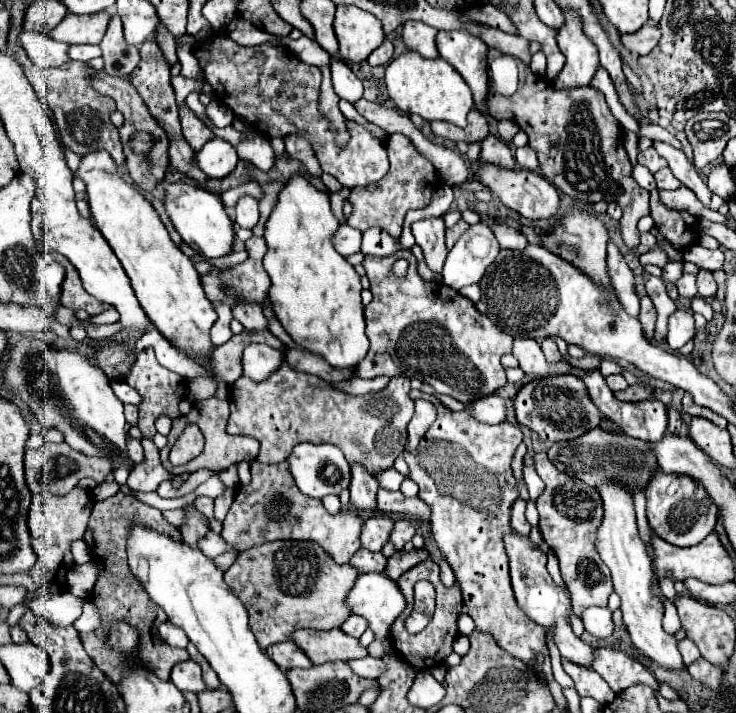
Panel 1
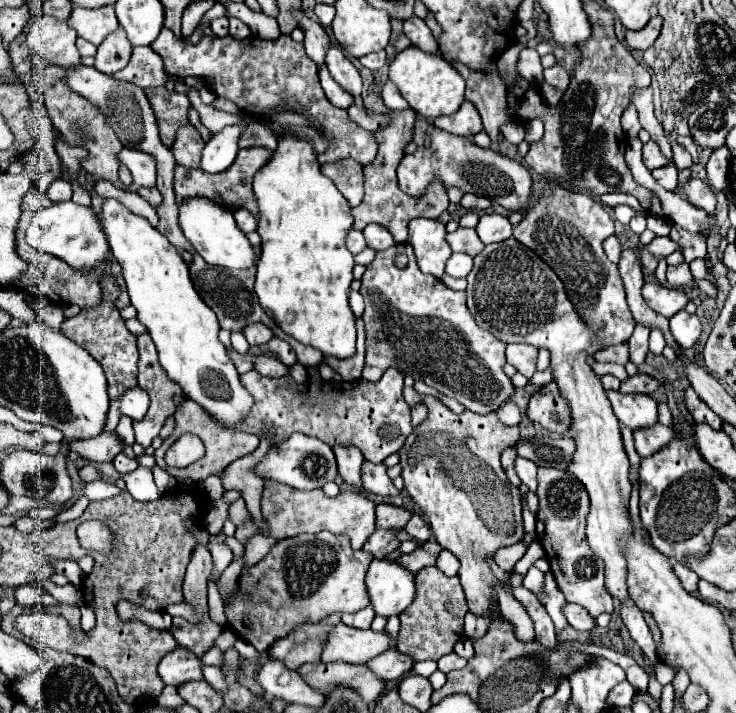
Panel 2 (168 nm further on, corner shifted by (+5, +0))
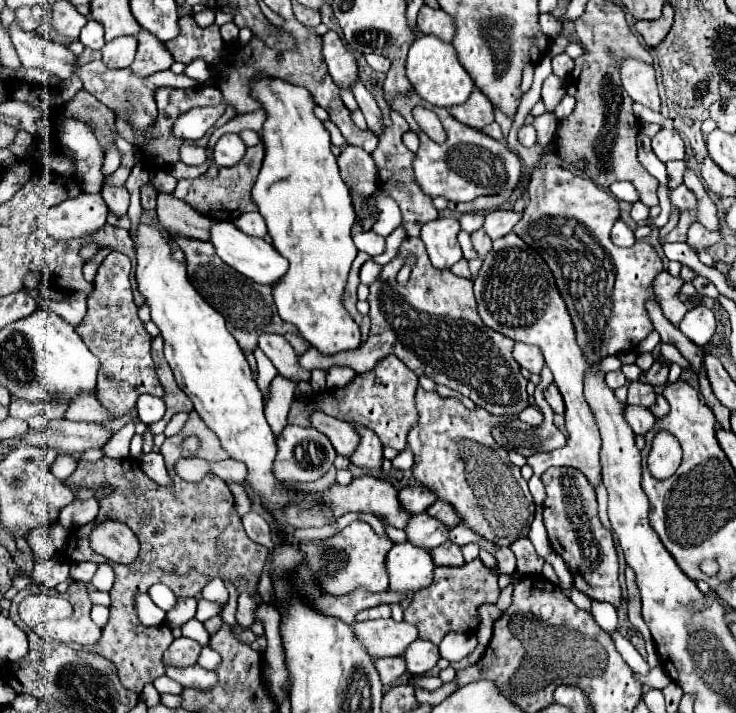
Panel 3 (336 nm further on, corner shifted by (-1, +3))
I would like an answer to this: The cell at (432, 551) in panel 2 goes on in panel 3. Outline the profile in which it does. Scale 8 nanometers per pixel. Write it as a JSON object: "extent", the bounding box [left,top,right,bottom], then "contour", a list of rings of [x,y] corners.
{"extent":[430,543,464,567],"contour":[[[444,543],[436,549],[430,551],[432,553],[432,559],[436,565],[448,565],[448,567],[458,567],[458,565],[464,565],[464,557],[462,557],[462,551],[458,545],[454,543]]]}

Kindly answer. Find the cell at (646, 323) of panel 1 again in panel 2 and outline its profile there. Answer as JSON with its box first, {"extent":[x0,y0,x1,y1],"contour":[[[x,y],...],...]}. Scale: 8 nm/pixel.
{"extent":[642,282,688,318],"contour":[[[656,282],[654,284],[644,284],[642,296],[654,312],[658,312],[666,318],[672,318],[680,308],[684,308],[688,304],[686,292],[676,290],[676,288],[664,288]]]}

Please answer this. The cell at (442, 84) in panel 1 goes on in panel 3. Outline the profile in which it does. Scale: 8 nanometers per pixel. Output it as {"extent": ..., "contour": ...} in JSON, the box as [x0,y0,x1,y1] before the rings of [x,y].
{"extent":[406,35,474,109],"contour":[[[420,35],[412,43],[412,47],[408,51],[408,61],[406,61],[406,75],[408,75],[414,91],[436,107],[450,109],[454,105],[460,105],[470,97],[470,93],[474,89],[474,81],[470,79],[466,69],[460,65],[452,43],[446,43],[434,35]]]}

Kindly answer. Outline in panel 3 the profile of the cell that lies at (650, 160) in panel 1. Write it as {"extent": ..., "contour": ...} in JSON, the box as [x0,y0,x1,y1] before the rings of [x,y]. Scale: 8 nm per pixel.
{"extent":[652,127,684,163],"contour":[[[662,127],[652,137],[652,149],[662,163],[668,163],[672,159],[684,159],[684,141],[672,127]]]}

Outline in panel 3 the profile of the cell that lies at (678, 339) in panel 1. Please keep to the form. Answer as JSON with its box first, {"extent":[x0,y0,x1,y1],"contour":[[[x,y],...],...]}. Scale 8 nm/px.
{"extent":[680,305,716,347],"contour":[[[696,305],[696,307],[688,309],[688,313],[684,315],[684,319],[680,323],[680,331],[690,341],[694,341],[698,347],[704,347],[716,331],[714,313],[706,305]]]}

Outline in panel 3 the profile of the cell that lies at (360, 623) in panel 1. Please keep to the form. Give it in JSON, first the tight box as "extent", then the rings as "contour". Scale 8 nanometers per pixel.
{"extent":[356,605,390,621],"contour":[[[376,605],[376,607],[372,607],[372,609],[364,609],[362,613],[356,615],[356,621],[380,619],[380,617],[390,617],[390,605]]]}

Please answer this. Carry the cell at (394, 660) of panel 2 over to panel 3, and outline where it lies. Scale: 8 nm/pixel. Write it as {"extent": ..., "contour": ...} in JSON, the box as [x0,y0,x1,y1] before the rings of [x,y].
{"extent":[402,639,440,675],"contour":[[[418,639],[416,643],[412,643],[406,653],[402,655],[406,659],[406,665],[408,665],[408,671],[412,675],[422,675],[426,671],[430,671],[438,659],[440,659],[440,651],[438,647],[434,647],[434,643],[430,641],[422,641]]]}

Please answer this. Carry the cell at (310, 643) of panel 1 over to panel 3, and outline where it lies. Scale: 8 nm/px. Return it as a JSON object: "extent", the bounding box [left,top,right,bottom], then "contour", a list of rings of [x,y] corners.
{"extent":[354,619,418,657],"contour":[[[374,619],[354,623],[358,641],[370,651],[372,657],[402,655],[410,643],[418,639],[418,629],[406,621]]]}

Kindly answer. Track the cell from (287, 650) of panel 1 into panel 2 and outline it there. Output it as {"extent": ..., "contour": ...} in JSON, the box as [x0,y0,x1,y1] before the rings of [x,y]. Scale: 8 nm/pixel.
{"extent":[268,614,340,670],"contour":[[[332,614],[320,624],[298,626],[288,636],[276,640],[270,646],[268,656],[284,662],[284,666],[288,666],[290,670],[296,670],[306,662],[318,662],[326,634],[338,622],[340,622],[340,614]]]}

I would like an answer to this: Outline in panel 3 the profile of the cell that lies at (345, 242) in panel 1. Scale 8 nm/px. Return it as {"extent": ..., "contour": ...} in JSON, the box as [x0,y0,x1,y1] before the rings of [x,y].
{"extent":[354,231,386,255],"contour":[[[360,231],[354,235],[354,245],[368,253],[368,255],[380,255],[384,249],[386,249],[386,243],[384,243],[384,237],[382,235],[376,235],[374,231]]]}

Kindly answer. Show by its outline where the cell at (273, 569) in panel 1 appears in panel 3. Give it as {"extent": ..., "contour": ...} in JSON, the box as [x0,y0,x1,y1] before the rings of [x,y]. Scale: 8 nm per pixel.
{"extent":[302,521,394,595],"contour":[[[354,521],[334,537],[320,543],[306,543],[302,551],[308,557],[308,567],[316,575],[324,591],[332,595],[346,595],[356,587],[366,587],[368,591],[386,591],[386,553],[394,543],[386,535],[378,535],[368,523]]]}

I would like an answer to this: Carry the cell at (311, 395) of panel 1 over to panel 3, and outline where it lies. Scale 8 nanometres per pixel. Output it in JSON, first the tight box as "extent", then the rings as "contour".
{"extent":[288,355,418,451],"contour":[[[386,355],[386,359],[382,359],[382,363],[378,363],[378,367],[374,367],[374,371],[356,375],[356,379],[350,385],[346,385],[344,389],[330,389],[330,391],[324,391],[322,395],[294,399],[292,409],[288,413],[288,423],[308,427],[310,413],[316,407],[320,407],[324,413],[328,413],[336,419],[354,421],[354,423],[360,423],[360,425],[372,429],[380,437],[382,445],[402,451],[406,447],[406,435],[418,419],[418,411],[414,405],[416,387],[418,387],[418,377],[412,371],[408,371],[406,365],[396,355],[390,355],[390,357]]]}

